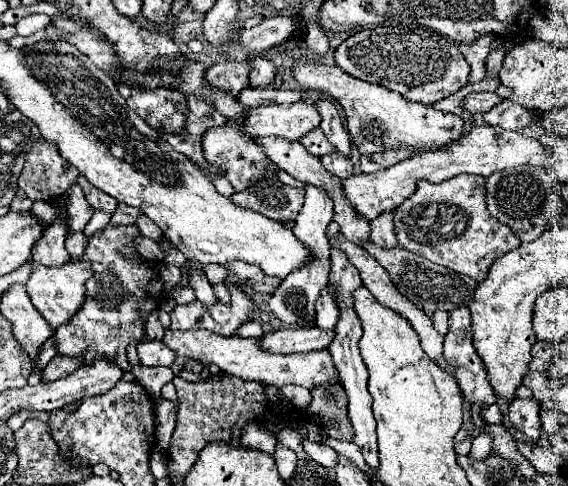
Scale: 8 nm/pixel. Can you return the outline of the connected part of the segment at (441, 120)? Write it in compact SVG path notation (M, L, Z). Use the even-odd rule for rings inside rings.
M295 60L293 78L301 90L313 90L331 96L337 100L347 116L347 130L351 140L361 154L381 152L389 146L413 146L419 152L443 148L453 138L459 138L463 132L463 120L455 114L437 112L433 106L409 102L397 92L391 92L379 84L371 84L359 78L353 78L339 70L339 66L321 66L311 60Z

